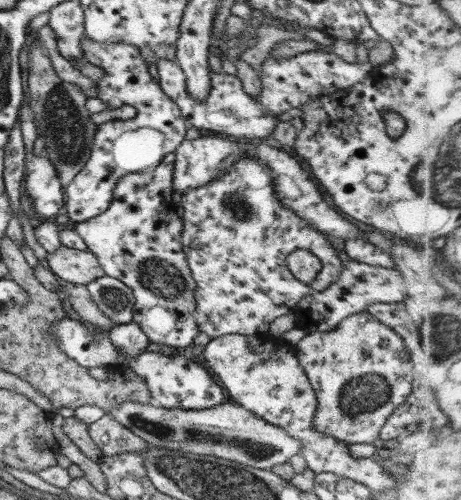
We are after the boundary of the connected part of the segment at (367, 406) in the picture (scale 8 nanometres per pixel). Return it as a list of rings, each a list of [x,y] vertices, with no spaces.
[[[366,311],[358,312],[357,314],[352,314],[339,323],[334,330],[327,332],[314,332],[305,335],[296,345],[296,355],[299,364],[304,368],[308,379],[310,380],[311,386],[316,394],[317,408],[314,414],[314,429],[326,434],[327,436],[332,436],[337,440],[346,442],[348,444],[371,444],[380,438],[381,427],[387,422],[389,415],[401,404],[403,404],[407,397],[411,394],[414,386],[412,381],[414,380],[414,374],[412,372],[412,364],[410,362],[410,354],[407,352],[407,347],[404,345],[404,341],[399,337],[397,332],[393,331],[390,326],[383,324],[372,314]]]

